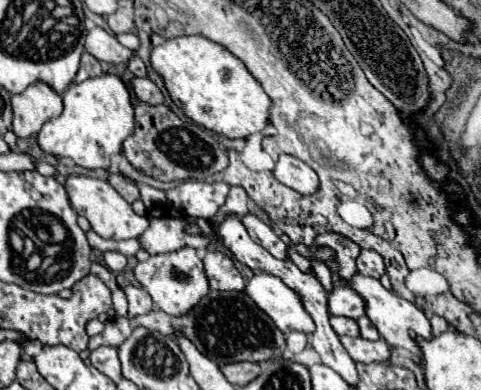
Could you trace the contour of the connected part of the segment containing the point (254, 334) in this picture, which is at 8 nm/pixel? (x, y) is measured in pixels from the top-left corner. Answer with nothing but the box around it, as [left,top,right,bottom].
[134,291,286,367]

